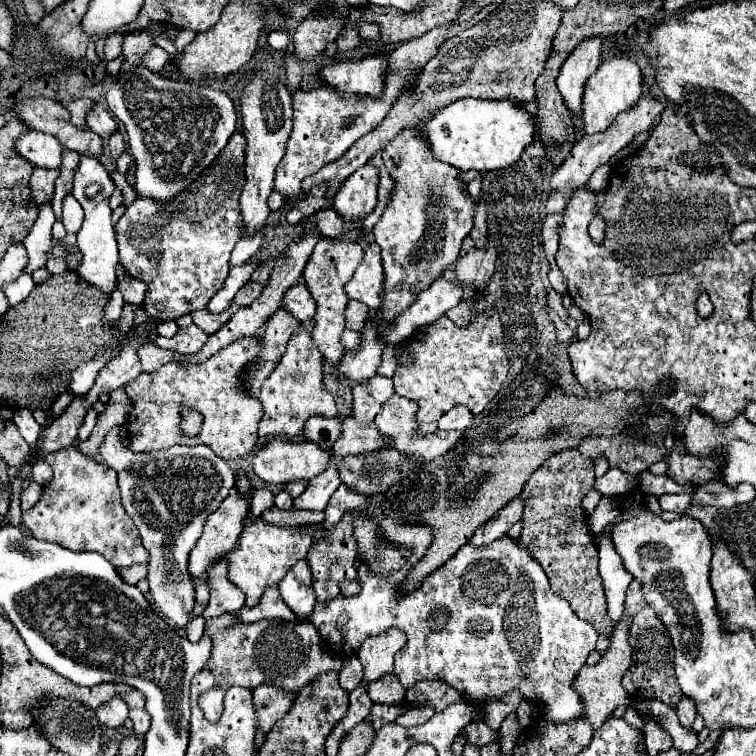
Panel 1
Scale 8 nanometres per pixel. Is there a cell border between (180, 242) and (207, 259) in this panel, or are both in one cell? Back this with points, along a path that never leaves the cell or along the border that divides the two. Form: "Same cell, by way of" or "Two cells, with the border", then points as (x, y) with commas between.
Same cell, by way of (196, 246)

